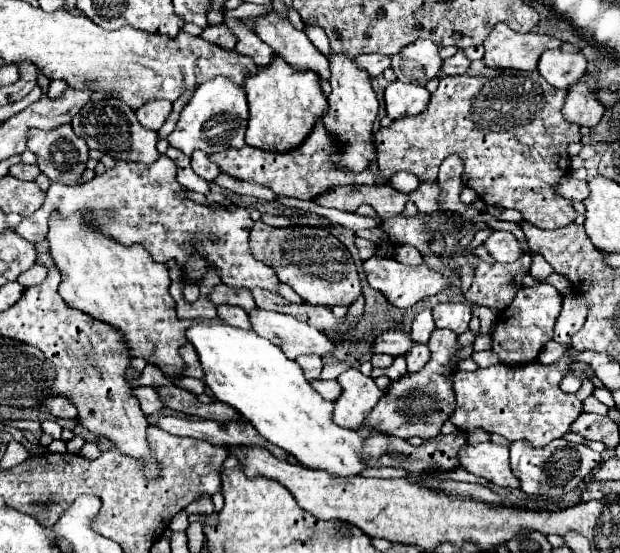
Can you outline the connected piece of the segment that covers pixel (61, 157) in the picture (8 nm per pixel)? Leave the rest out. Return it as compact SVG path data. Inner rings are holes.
M62 125L52 131L32 129L28 149L36 155L38 167L54 183L76 185L86 169L88 147L70 125Z

